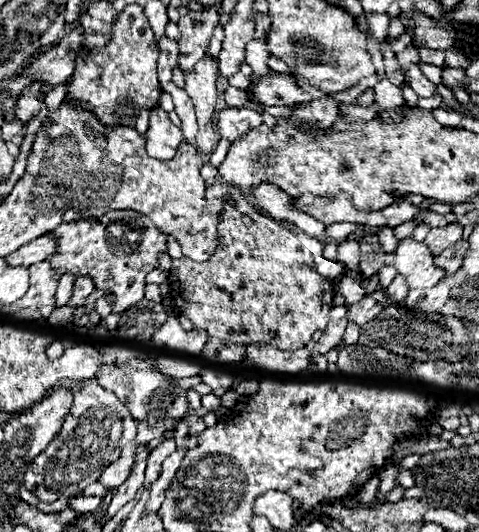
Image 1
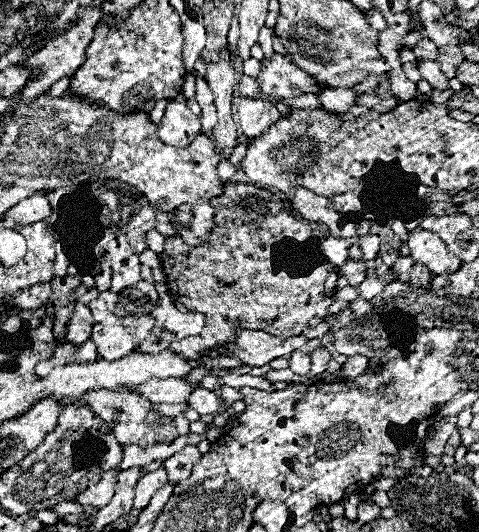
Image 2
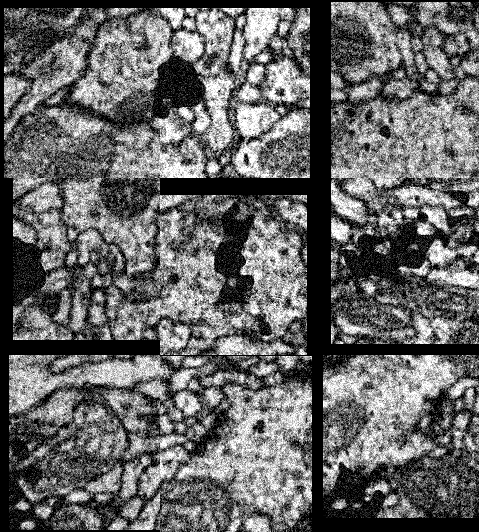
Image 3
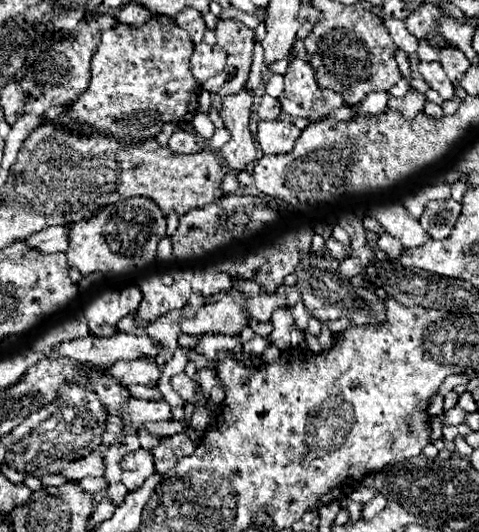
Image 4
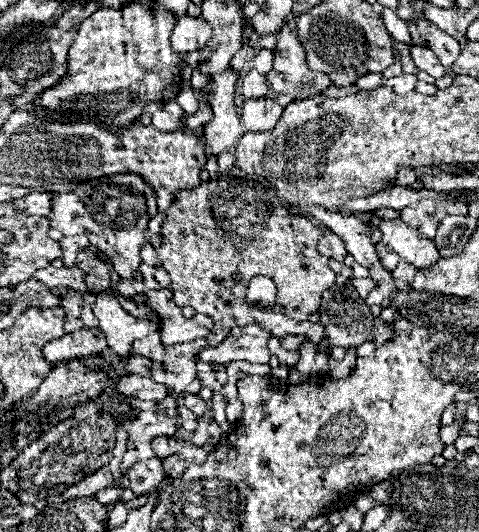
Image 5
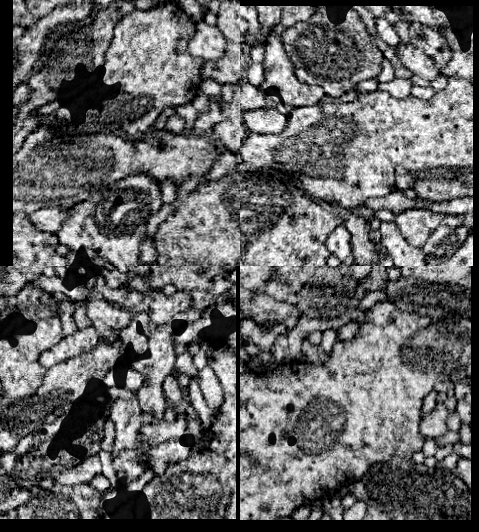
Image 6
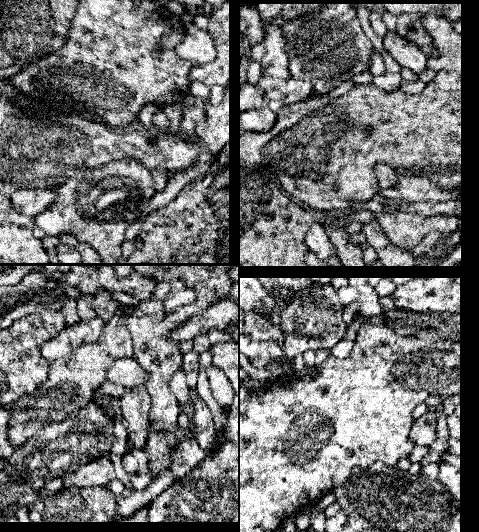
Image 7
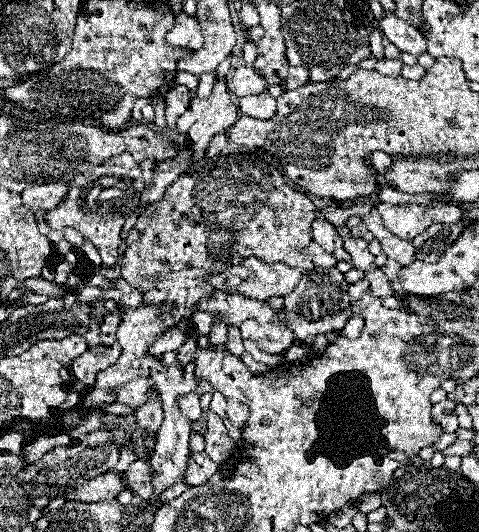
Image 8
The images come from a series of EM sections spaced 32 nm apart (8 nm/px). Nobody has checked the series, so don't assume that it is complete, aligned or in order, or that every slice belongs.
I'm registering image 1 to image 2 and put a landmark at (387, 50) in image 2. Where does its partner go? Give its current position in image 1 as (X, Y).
(372, 53)

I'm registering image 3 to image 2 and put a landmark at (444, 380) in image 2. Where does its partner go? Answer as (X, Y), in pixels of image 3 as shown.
(443, 366)

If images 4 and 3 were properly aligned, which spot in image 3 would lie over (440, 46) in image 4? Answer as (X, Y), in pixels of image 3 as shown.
(441, 28)

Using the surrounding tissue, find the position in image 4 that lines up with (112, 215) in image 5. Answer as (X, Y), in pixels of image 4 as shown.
(126, 241)

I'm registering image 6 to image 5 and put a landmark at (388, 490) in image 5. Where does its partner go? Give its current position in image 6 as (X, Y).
(370, 487)

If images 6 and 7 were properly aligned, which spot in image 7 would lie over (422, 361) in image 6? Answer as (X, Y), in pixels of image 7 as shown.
(414, 379)

